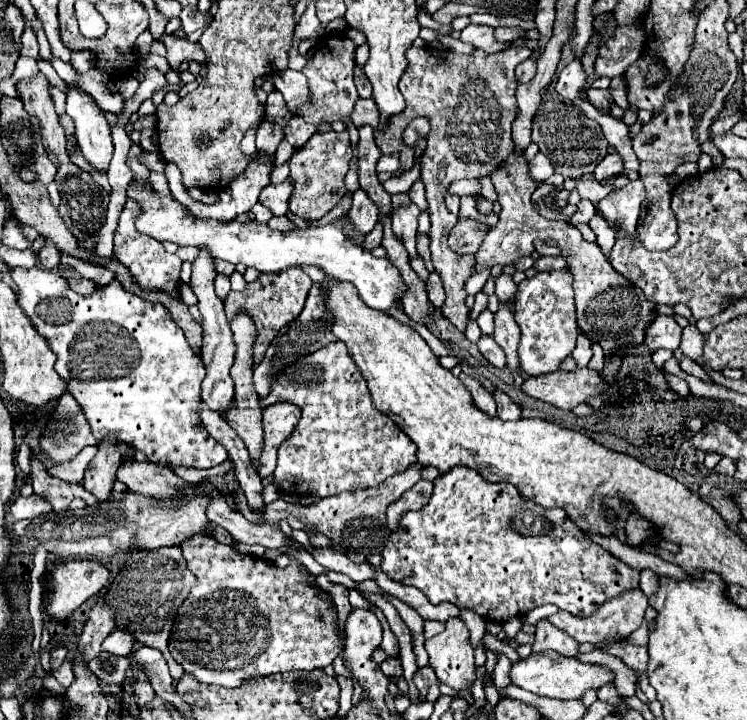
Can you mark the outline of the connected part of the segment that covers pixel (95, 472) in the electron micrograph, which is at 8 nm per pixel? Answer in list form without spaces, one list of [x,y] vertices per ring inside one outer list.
[[[107,438],[107,442],[99,442],[97,444],[99,452],[85,470],[83,488],[89,490],[97,498],[97,502],[103,502],[111,496],[113,482],[117,480],[115,472],[121,464],[121,454],[115,446],[117,446],[117,438]]]

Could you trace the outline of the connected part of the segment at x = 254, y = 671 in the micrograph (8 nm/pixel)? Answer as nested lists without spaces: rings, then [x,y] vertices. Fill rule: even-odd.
[[[207,536],[189,538],[183,544],[183,556],[191,572],[197,576],[197,584],[191,588],[189,598],[177,610],[169,650],[171,656],[183,664],[185,672],[195,674],[199,680],[209,684],[235,688],[253,678],[275,672],[325,668],[337,654],[341,654],[345,636],[341,636],[337,628],[339,618],[333,598],[317,584],[309,584],[313,574],[299,560],[293,558],[287,568],[277,568],[273,562],[261,556],[239,554],[237,550]],[[323,594],[329,594],[329,600],[325,600]]]

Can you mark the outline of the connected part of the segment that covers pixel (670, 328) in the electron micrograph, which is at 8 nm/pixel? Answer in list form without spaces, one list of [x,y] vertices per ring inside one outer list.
[[[657,314],[655,322],[647,328],[647,346],[649,350],[653,348],[669,348],[675,350],[679,348],[681,342],[681,326],[665,314]]]

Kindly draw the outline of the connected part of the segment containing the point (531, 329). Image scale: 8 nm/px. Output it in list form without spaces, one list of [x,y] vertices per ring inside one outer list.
[[[569,270],[537,272],[533,278],[525,278],[517,286],[515,294],[515,322],[521,328],[519,342],[519,366],[527,376],[549,374],[573,352],[577,338],[577,312],[571,290]]]

